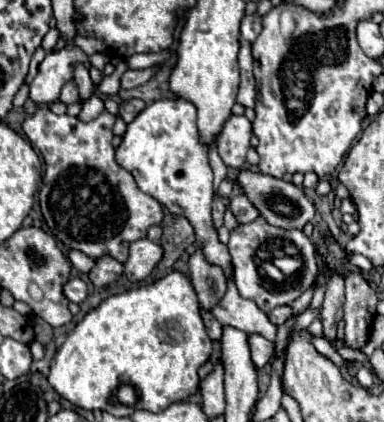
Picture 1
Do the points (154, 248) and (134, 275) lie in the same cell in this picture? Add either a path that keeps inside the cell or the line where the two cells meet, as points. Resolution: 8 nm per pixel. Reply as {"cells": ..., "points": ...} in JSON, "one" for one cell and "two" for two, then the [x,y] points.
{"cells":"one","points":[[149,264]]}

